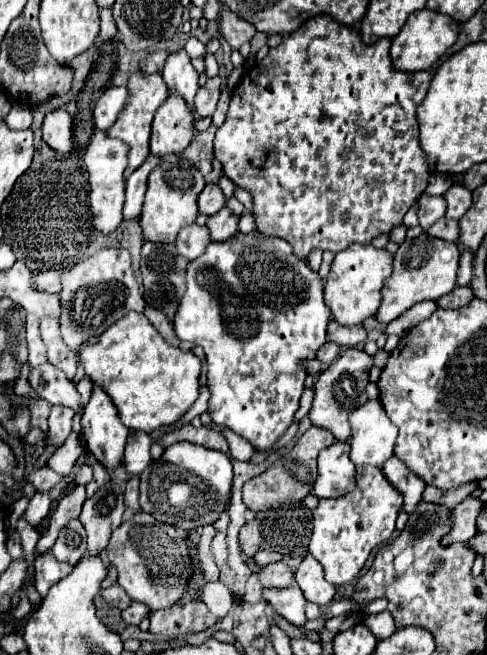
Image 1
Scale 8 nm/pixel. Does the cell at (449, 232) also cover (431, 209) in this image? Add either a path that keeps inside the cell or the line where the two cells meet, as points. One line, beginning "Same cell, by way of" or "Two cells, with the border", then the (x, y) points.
Two cells, with the border (424, 230), (433, 225), (435, 221), (445, 218)

